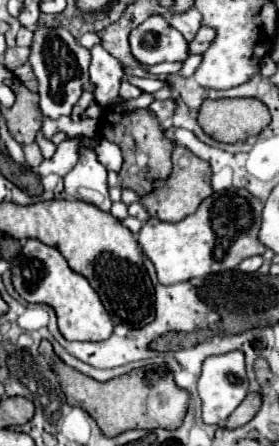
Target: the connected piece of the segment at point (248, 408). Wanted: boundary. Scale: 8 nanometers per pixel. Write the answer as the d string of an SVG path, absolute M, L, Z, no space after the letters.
M249 392L247 398L245 398L245 400L235 408L235 412L227 418L225 428L233 430L233 428L239 428L239 426L247 424L247 422L257 414L259 406L261 406L261 394L257 394L257 392Z

